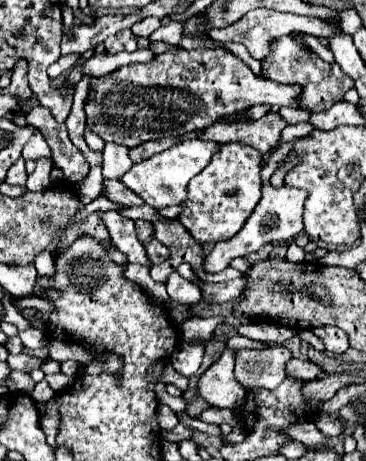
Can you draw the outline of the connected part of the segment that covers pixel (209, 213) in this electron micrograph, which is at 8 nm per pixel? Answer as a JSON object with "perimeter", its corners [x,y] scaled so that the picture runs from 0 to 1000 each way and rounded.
{"perimeter":[[[615,310],[579,341],[568,362],[546,371],[514,401],[514,436],[503,440],[503,462],[486,466],[486,479],[525,505],[546,527],[590,527],[639,514],[699,440],[710,436],[710,345],[694,319],[658,310]]]}

